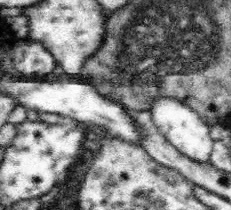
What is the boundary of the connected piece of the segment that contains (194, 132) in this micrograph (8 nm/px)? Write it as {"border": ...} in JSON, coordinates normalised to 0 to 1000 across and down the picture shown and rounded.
{"border":[[[684,467],[658,481],[658,510],[641,524],[671,619],[706,643],[784,738],[853,776],[900,776],[900,748],[926,700],[926,662],[909,648],[913,600],[874,552],[758,467]]]}

